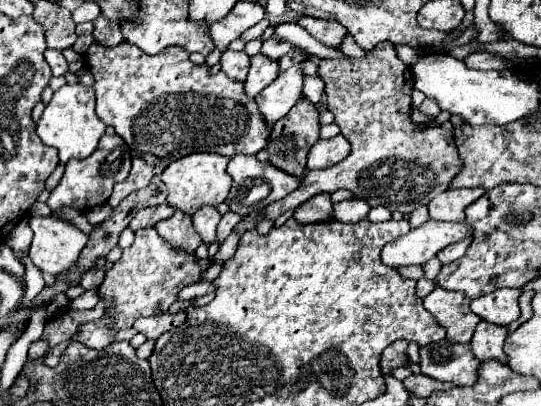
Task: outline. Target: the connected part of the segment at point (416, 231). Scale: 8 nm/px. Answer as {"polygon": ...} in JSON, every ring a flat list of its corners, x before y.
{"polygon":[[426,220,422,226,412,228,408,234,382,248,382,264,390,268,406,264,424,264,442,248,472,236,466,222,436,222]]}

